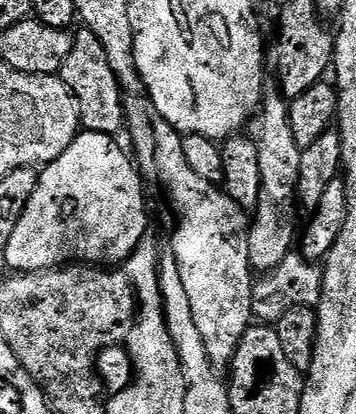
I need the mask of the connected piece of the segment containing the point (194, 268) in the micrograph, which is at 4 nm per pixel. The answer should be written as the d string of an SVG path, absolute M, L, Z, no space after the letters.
M156 119L155 158L153 167L167 191L167 200L175 211L175 237L171 240L170 255L177 262L177 270L181 270L181 283L185 286L189 297L189 306L193 310L193 322L201 334L201 342L205 342L205 354L209 354L209 362L216 370L227 370L231 367L231 359L237 354L241 338L252 327L253 315L252 287L253 269L249 262L249 216L233 198L229 198L222 187L210 184L193 166L189 166L183 149L183 136L166 121Z

